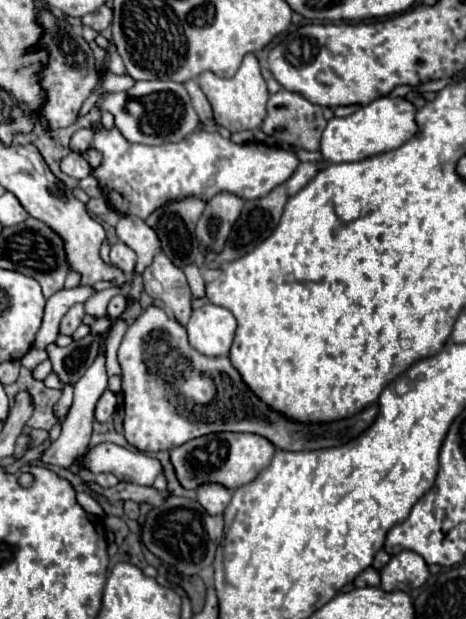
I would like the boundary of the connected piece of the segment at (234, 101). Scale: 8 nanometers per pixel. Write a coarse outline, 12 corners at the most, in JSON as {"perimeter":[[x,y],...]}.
{"perimeter":[[254,55],[234,77],[198,77],[214,121],[260,129],[270,93]]}

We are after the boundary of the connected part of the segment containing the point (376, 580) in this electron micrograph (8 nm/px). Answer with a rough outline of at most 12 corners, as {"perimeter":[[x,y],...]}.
{"perimeter":[[372,567],[354,579],[354,587],[378,587],[380,575]]}

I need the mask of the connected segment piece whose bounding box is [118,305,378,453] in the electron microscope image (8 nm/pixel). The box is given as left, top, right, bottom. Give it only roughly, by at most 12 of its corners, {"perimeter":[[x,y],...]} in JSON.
{"perimeter":[[162,305],[118,349],[124,437],[144,453],[218,431],[276,449],[362,435],[272,411],[228,357],[198,353]]}

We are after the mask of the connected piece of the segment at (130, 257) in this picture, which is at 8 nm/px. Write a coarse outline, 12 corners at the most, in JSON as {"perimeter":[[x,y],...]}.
{"perimeter":[[122,241],[110,249],[110,261],[126,275],[134,271],[136,253]]}

